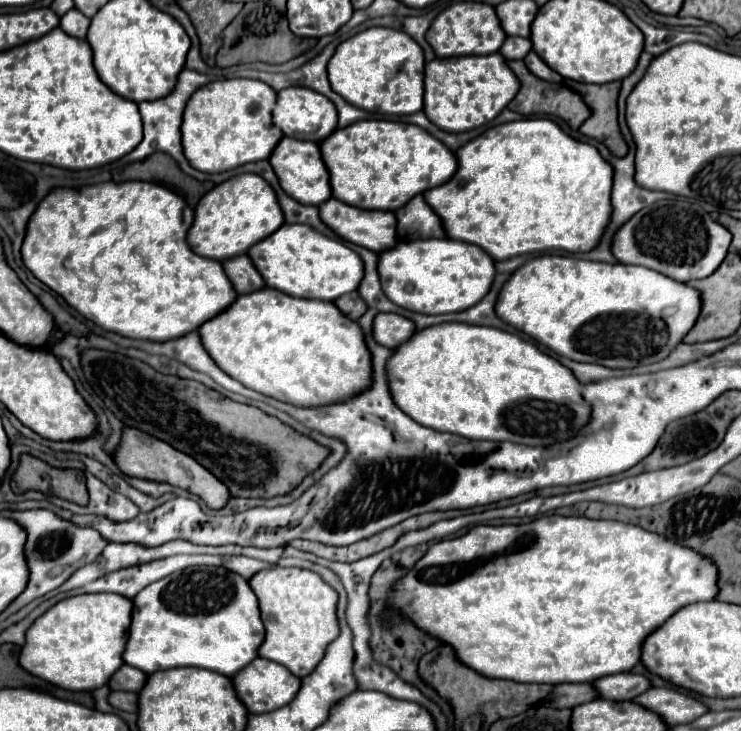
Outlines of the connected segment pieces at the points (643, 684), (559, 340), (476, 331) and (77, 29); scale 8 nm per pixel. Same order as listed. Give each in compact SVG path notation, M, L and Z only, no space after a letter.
M616 673L616 675L598 679L594 685L602 699L630 701L630 699L646 693L650 687L650 681L648 681L648 677L636 675L636 673Z
M540 255L512 273L510 281L502 287L496 313L500 313L502 321L558 355L610 369L634 369L664 361L684 341L688 329L696 325L696 317L700 315L700 293L686 283L638 265L610 265L564 255Z
M448 323L448 325L434 325L428 327L424 331L414 333L414 337L400 345L394 355L388 361L388 379L390 379L390 389L394 395L396 405L408 413L412 419L416 419L420 425L442 431L442 433L454 433L466 439L478 439L478 441L512 441L512 443L520 443L520 445L530 445L530 447L538 447L538 445L554 445L554 443L564 443L572 437L576 437L576 433L580 433L580 429L584 429L584 425L588 425L590 421L590 413L592 407L584 401L580 389L582 383L576 381L572 377L572 371L568 371L560 361L556 361L554 357L542 353L536 345L520 339L518 335L506 333L502 329L488 329L488 327L476 327L476 325L460 325L460 323Z
M70 9L62 19L60 19L60 29L76 39L84 39L88 31L90 19L86 19L78 9Z

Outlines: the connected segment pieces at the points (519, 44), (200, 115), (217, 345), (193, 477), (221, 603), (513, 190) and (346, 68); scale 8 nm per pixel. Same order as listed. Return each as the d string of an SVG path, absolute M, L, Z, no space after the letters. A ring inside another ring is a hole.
M508 37L504 45L500 47L500 53L512 61L512 59L524 59L532 51L532 41L524 37Z
M222 79L198 89L184 111L182 147L188 163L202 173L224 173L272 155L284 133L272 123L276 91L254 79Z
M264 287L248 295L238 295L232 307L202 325L198 333L224 373L248 389L284 403L332 405L332 401L344 401L344 397L356 393L356 389L368 389L368 381L372 381L372 357L368 357L368 349L364 349L362 329L356 321L344 317L334 303L288 297L286 293Z
M124 427L120 443L118 443L116 451L112 453L112 457L114 457L114 463L118 465L118 469L124 475L132 475L132 477L140 477L140 479L152 479L152 481L162 481L162 483L170 483L174 487L186 489L186 491L198 495L210 509L224 507L228 497L230 497L228 487L224 483L216 481L216 477L212 473L208 473L202 465L198 465L192 457L188 457L186 453L176 451L168 443L164 443L164 441L160 441L160 439L148 435L148 433L140 433L140 429Z
M188 567L150 583L134 597L124 661L148 675L172 667L200 667L234 677L258 657L264 637L258 597L244 577L224 567Z
M522 119L486 129L462 145L456 157L456 175L446 185L424 193L450 239L474 243L494 261L544 251L586 253L598 247L608 227L608 213L612 213L612 165L602 159L596 147L568 137L550 119Z
M370 27L338 45L328 63L332 89L358 109L376 115L412 115L422 111L424 53L406 33L388 27Z

